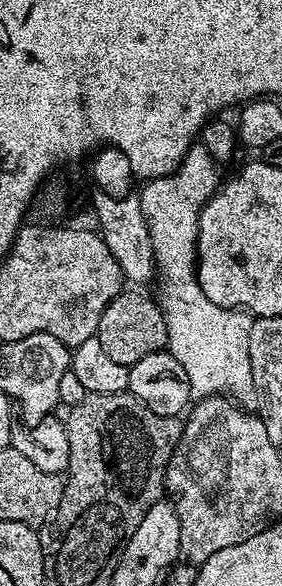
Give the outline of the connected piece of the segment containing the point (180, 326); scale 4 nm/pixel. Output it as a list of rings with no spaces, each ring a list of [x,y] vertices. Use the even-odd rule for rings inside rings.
[[[202,143],[192,145],[191,150],[185,155],[185,159],[181,159],[179,166],[169,175],[164,177],[153,177],[146,182],[147,185],[143,190],[137,193],[139,202],[141,203],[141,215],[145,215],[145,227],[149,227],[149,239],[153,243],[153,262],[154,272],[159,277],[159,293],[157,292],[157,300],[159,309],[165,315],[165,327],[167,328],[167,348],[166,352],[173,355],[173,359],[177,359],[177,363],[181,363],[181,367],[185,367],[185,375],[189,375],[189,387],[191,388],[192,398],[202,399],[204,397],[213,397],[222,395],[235,402],[240,407],[251,407],[251,404],[256,404],[257,390],[255,380],[253,379],[253,367],[249,359],[249,331],[251,330],[252,316],[250,313],[241,309],[226,309],[217,303],[213,303],[213,299],[209,299],[205,295],[205,291],[201,291],[201,283],[199,282],[199,274],[197,272],[197,231],[199,230],[199,216],[205,207],[205,203],[215,193],[216,189],[221,184],[221,176],[217,170],[217,163],[213,159],[213,155],[209,155],[207,148]]]

